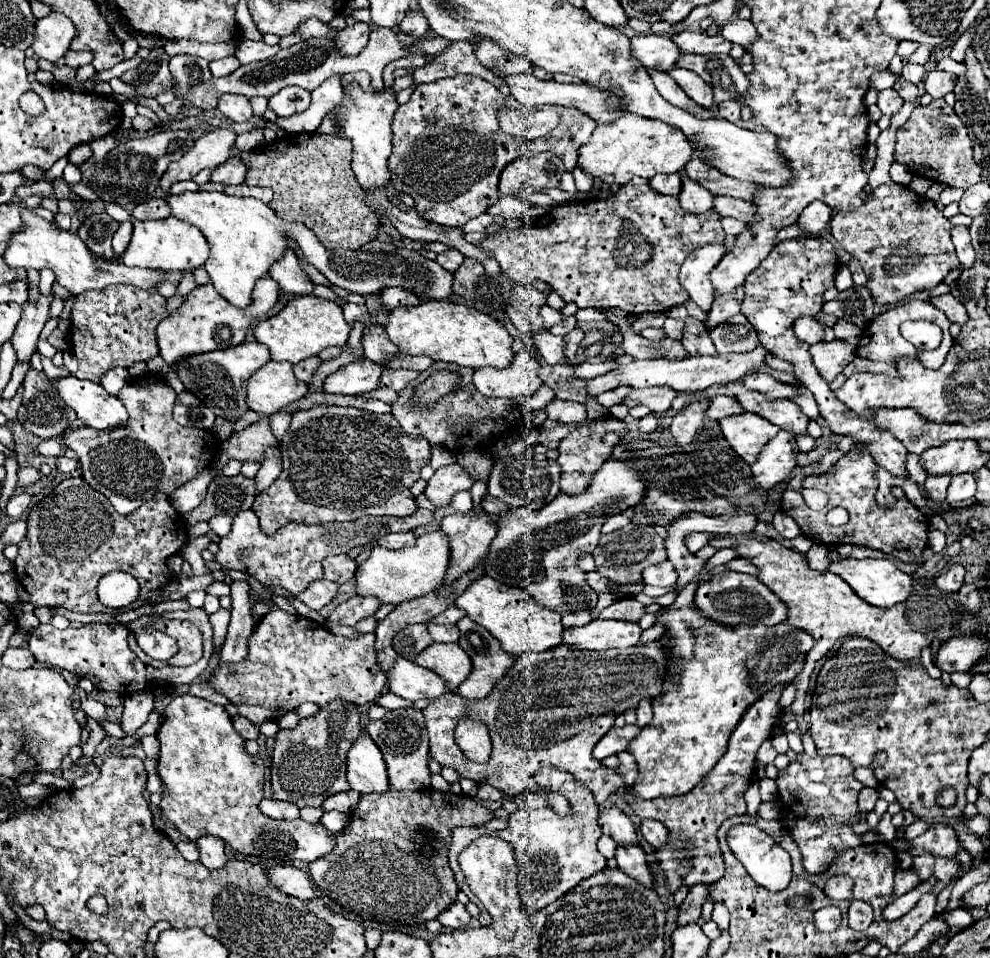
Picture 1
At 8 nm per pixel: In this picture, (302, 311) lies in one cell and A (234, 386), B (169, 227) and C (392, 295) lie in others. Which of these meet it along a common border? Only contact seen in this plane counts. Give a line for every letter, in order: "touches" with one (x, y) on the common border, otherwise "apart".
A: touches (266, 347)
B: apart
C: apart

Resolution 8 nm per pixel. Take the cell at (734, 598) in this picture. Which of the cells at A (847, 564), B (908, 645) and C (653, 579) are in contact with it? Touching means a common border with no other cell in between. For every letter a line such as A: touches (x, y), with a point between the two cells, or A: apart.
A: apart
B: touches (774, 595)
C: apart

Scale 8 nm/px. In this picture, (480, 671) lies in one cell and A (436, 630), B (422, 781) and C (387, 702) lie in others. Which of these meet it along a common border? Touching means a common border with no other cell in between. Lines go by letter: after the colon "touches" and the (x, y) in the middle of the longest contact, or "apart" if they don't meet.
A: touches (458, 632)
B: apart
C: apart

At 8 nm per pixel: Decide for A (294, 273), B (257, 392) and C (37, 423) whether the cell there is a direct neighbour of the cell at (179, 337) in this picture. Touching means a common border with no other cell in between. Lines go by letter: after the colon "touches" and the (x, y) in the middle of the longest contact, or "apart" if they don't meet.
A: touches (275, 281)
B: apart
C: apart

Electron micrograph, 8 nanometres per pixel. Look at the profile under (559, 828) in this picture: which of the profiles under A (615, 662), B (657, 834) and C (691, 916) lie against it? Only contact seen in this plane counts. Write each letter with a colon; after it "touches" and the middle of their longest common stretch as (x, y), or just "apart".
A: touches (572, 777)
B: apart
C: apart

